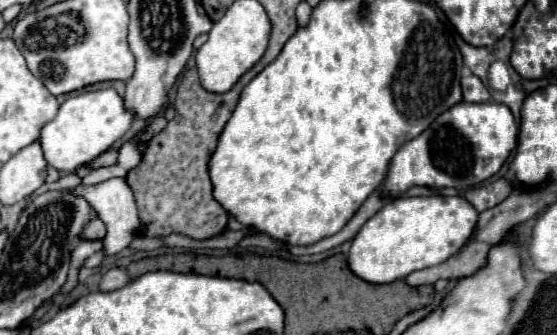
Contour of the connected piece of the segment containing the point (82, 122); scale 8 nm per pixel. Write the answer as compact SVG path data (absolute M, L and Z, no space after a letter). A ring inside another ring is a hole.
M114 88L90 90L70 96L58 110L56 118L42 128L40 144L50 166L60 172L74 172L90 164L98 154L110 150L132 126L134 112L124 106L124 98Z

